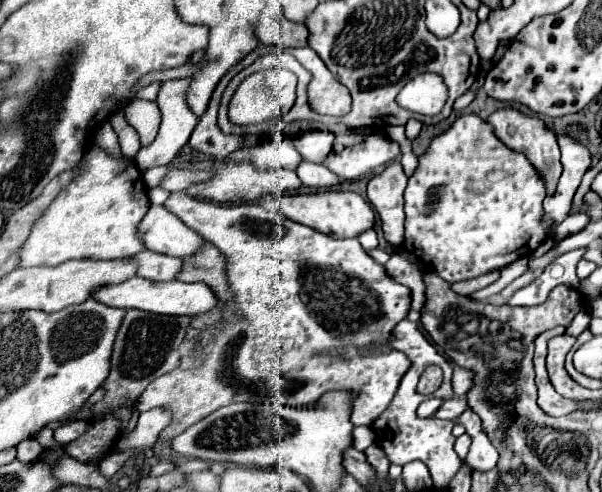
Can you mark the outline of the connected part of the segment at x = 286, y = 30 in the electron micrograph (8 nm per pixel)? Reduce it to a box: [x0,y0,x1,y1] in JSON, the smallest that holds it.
[257,18,309,48]

